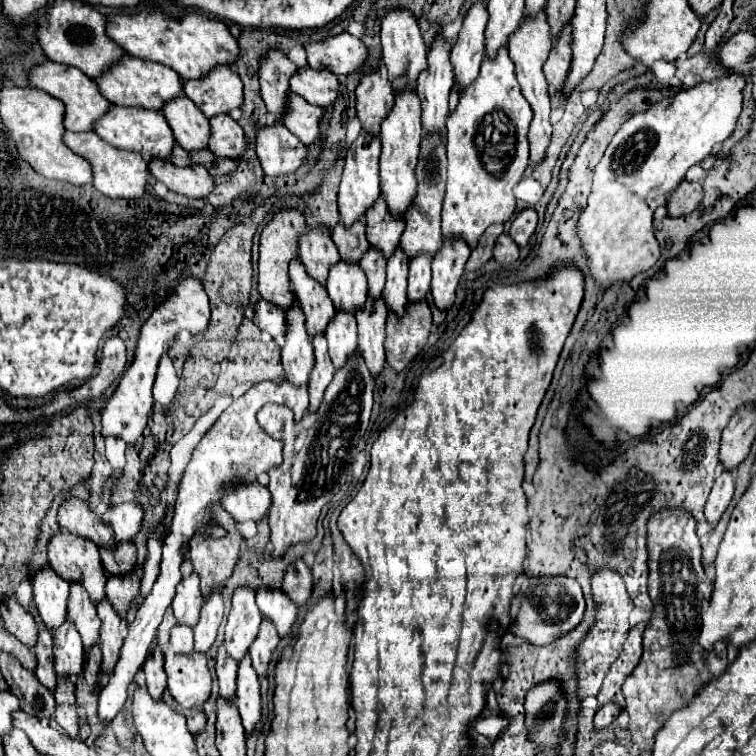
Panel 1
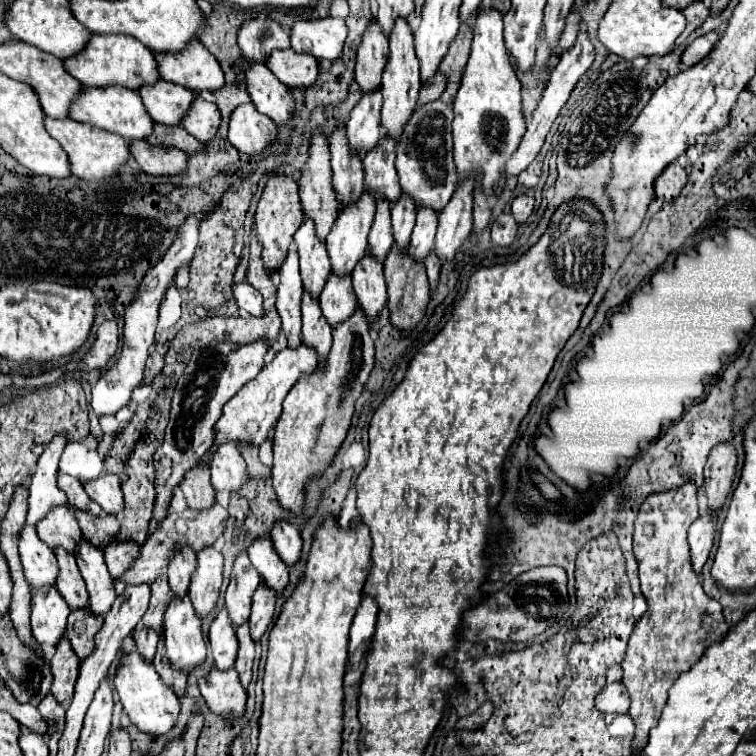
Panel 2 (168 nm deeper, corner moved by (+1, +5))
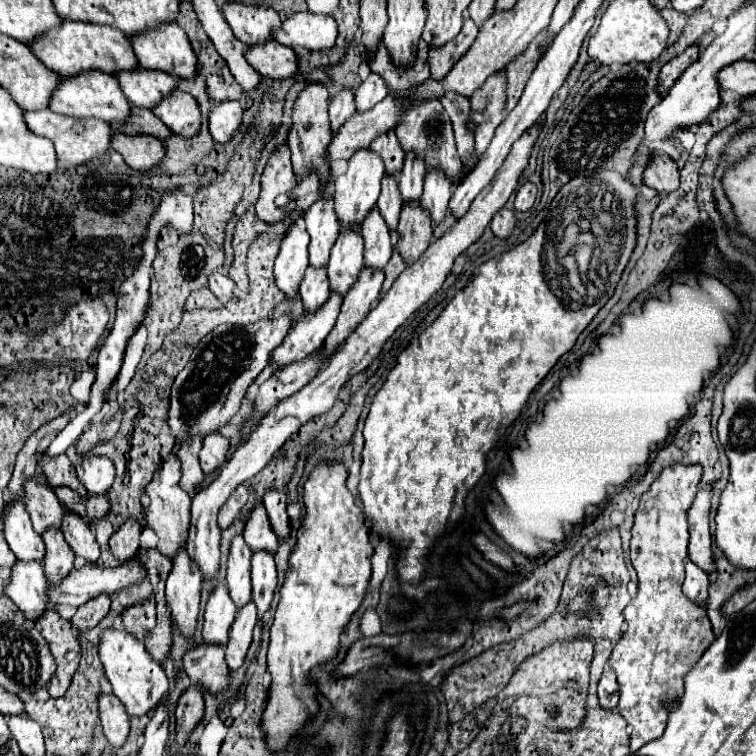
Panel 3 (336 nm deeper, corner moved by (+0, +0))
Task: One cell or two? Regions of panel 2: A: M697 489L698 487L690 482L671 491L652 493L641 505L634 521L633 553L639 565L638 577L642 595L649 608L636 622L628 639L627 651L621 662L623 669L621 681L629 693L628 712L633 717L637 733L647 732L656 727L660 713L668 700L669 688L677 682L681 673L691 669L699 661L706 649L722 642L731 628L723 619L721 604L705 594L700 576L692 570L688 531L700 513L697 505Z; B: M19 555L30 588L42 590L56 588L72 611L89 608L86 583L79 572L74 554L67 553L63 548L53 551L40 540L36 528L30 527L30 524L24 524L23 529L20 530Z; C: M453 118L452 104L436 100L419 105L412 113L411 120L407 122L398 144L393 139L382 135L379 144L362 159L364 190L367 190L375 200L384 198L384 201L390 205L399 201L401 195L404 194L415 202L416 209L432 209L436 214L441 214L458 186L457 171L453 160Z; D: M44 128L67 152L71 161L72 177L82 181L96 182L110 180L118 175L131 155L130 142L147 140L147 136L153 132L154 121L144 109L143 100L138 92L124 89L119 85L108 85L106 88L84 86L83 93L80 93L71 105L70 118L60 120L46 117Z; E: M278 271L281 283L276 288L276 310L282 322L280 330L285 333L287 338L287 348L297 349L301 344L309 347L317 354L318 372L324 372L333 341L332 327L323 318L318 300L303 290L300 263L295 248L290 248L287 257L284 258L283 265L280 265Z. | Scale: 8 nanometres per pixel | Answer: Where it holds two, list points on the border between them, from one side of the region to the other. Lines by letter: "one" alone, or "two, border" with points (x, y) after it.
A: one
B: two, border (54, 551), (58, 568), (56, 587)
C: two, border (396, 144), (395, 168), (399, 180), (399, 188), (402, 193)
D: two, border (70, 118), (109, 132), (115, 132), (129, 142)
E: two, border (303, 291), (300, 304), (302, 343)

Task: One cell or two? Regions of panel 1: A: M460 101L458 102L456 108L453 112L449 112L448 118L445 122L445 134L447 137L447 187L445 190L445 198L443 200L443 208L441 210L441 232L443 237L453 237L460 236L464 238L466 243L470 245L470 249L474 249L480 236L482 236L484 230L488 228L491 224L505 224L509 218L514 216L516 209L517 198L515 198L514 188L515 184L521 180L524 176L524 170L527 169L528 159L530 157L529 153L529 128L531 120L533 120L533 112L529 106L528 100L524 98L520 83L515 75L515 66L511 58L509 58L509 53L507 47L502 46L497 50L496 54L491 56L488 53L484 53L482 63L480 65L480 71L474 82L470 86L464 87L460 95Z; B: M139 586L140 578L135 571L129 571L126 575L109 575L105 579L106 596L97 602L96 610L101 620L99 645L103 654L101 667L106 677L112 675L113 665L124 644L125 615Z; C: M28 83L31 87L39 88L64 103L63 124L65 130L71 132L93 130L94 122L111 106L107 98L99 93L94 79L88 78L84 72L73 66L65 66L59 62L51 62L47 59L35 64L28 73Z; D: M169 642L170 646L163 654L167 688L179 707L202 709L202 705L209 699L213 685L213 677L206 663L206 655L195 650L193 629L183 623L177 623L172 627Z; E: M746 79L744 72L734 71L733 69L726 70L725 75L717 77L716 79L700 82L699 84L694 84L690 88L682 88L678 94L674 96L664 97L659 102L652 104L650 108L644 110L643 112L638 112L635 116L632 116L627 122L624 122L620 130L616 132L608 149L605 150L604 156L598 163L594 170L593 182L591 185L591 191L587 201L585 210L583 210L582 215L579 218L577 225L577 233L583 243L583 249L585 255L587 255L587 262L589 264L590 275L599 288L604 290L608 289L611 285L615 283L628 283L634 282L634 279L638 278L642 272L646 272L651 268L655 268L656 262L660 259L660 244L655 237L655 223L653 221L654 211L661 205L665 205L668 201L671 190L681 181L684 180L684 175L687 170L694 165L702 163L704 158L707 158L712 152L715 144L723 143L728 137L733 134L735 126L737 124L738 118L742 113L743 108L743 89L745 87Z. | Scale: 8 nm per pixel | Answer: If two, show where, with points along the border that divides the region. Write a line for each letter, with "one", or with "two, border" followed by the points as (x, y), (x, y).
A: one
B: two, border (105, 598), (110, 602), (123, 622)
C: one
D: one
E: one

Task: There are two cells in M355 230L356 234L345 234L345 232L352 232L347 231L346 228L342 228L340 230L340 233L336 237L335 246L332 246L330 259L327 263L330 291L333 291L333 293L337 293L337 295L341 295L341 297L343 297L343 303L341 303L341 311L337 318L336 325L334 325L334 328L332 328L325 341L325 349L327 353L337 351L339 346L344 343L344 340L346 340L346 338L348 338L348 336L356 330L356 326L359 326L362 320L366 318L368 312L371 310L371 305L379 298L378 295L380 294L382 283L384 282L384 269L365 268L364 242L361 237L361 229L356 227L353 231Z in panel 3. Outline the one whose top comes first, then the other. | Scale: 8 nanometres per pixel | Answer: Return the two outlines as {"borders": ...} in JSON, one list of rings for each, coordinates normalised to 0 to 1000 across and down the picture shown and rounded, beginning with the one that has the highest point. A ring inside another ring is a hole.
{"borders":[[[[471,300],[470,304],[471,310],[456,310],[466,307],[458,302],[450,304],[433,348],[437,385],[451,393],[458,392],[464,378],[470,377],[476,357],[483,353],[478,303]]],[[[480,353],[470,377],[464,378],[451,401],[450,417],[444,430],[434,442],[430,451],[433,467],[443,466],[455,450],[471,437],[491,410],[491,403],[501,394],[508,373],[508,356]]]]}

